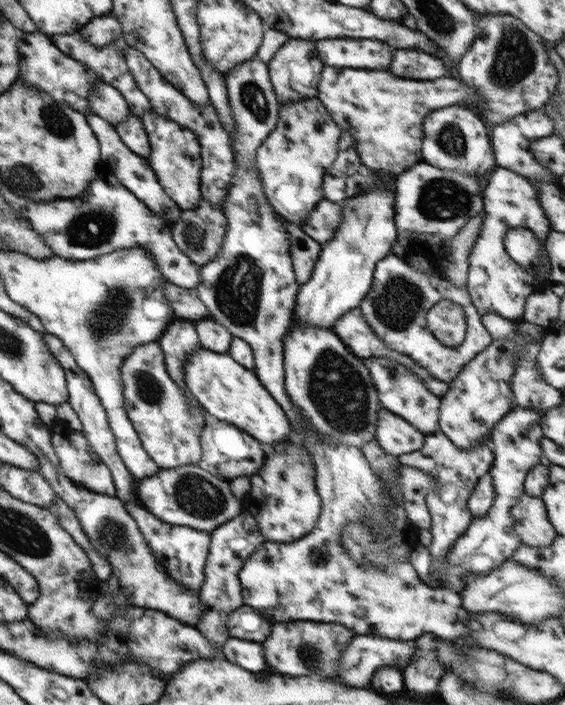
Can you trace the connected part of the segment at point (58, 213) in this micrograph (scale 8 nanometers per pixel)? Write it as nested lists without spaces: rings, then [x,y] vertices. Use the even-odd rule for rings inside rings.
[[[106,167],[101,170],[99,178],[91,184],[91,188],[86,194],[79,198],[62,198],[54,201],[32,200],[27,196],[22,196],[19,192],[14,192],[6,185],[1,188],[1,193],[20,216],[27,218],[31,222],[31,226],[46,237],[48,245],[54,249],[54,253],[58,257],[69,260],[94,260],[94,258],[120,250],[142,248],[142,250],[146,250],[150,254],[150,258],[154,260],[157,270],[168,283],[181,288],[196,289],[202,282],[200,267],[175,244],[173,225],[160,217],[150,206],[144,204],[144,201],[140,200],[131,189],[128,189],[115,176],[115,173],[108,171]]]

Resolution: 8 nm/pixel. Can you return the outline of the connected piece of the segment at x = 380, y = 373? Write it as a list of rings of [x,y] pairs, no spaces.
[[[367,358],[365,360],[370,369],[372,381],[375,382],[376,389],[379,390],[379,400],[383,409],[388,409],[404,420],[412,423],[420,432],[427,435],[434,435],[439,430],[439,408],[442,398],[430,392],[424,381],[416,376],[412,369],[398,361],[390,358]]]

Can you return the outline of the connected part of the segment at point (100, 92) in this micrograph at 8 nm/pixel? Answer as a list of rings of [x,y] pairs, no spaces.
[[[104,80],[95,84],[91,94],[91,105],[97,115],[112,121],[116,126],[132,115],[124,93]]]

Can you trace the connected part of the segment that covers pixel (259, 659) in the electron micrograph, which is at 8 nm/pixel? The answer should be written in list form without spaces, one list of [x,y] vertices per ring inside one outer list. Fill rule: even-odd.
[[[230,637],[223,644],[222,654],[228,661],[248,669],[248,672],[257,673],[269,670],[266,650],[260,642]]]

